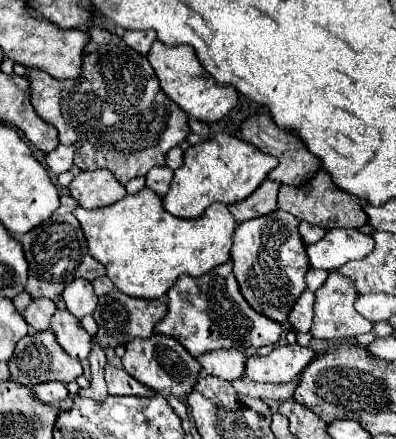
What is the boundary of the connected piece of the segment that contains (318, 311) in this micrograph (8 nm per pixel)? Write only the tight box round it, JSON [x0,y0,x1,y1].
[311,271,373,339]

